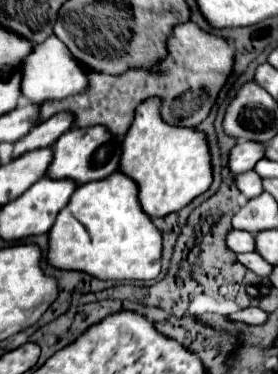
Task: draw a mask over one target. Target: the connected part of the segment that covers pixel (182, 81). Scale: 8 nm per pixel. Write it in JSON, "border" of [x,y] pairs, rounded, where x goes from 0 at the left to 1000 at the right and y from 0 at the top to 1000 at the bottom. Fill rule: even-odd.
{"border":[[[662,59],[619,80],[597,107],[597,134],[604,150],[568,166],[568,176],[525,187],[453,187],[453,198],[396,203],[302,182],[324,209],[324,230],[295,251],[266,251],[266,262],[230,262],[223,273],[151,273],[151,321],[173,321],[201,299],[252,294],[252,305],[266,305],[266,342],[381,337],[396,342],[396,358],[446,364],[482,316],[482,289],[511,278],[511,267],[568,257],[590,326],[655,342],[712,337],[748,310],[784,241],[806,230],[835,187],[842,123],[784,96],[727,86],[698,59]]]}

